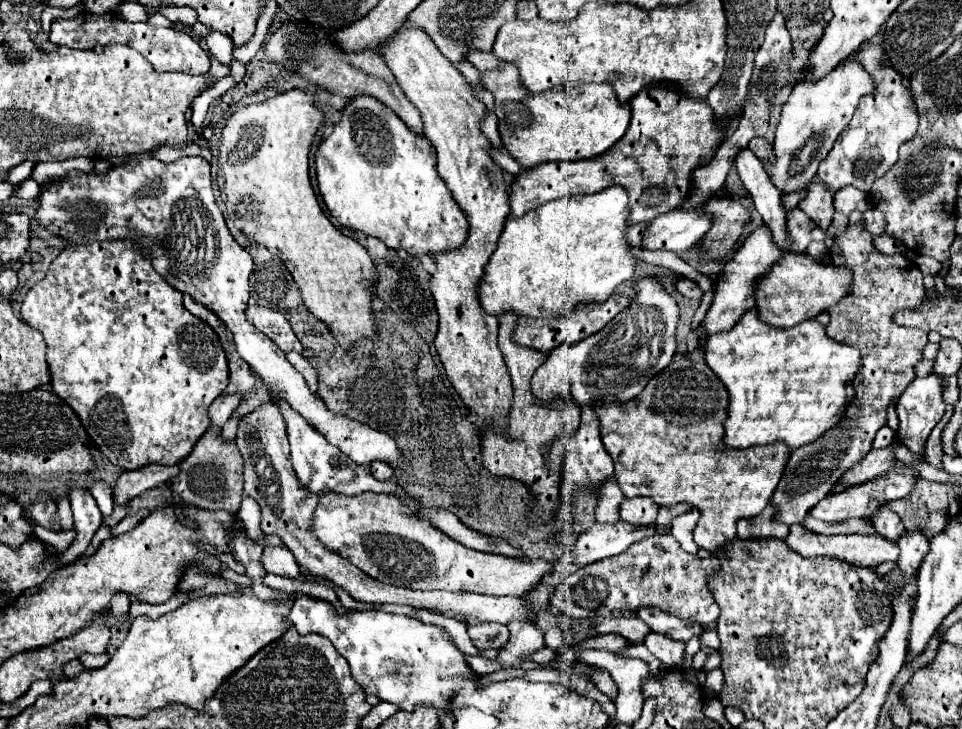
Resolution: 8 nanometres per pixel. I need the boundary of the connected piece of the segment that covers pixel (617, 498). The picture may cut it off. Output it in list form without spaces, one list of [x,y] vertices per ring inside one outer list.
[[[608,477],[602,487],[600,487],[600,497],[598,497],[598,505],[596,505],[596,521],[598,523],[618,523],[620,515],[618,515],[618,505],[624,499],[624,495],[620,493],[618,481],[616,477]]]

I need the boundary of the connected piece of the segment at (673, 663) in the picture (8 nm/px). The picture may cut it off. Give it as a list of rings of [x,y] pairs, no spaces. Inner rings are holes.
[[[650,633],[644,639],[644,645],[648,647],[650,653],[654,653],[666,667],[670,669],[682,669],[682,659],[684,659],[684,641],[674,641],[670,637]]]

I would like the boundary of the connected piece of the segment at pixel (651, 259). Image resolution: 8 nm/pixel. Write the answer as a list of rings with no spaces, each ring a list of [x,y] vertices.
[[[632,247],[630,253],[634,255],[638,261],[652,263],[657,266],[664,266],[679,275],[694,280],[698,283],[703,293],[711,290],[713,282],[707,276],[701,274],[687,262],[679,258],[674,252],[667,250],[650,251],[641,249],[640,247]]]

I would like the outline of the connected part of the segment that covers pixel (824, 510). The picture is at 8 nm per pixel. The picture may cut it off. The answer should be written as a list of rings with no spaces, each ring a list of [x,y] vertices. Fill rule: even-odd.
[[[896,463],[894,469],[890,469],[888,473],[880,475],[880,477],[876,477],[872,481],[866,481],[862,485],[854,485],[852,489],[844,489],[842,493],[834,493],[832,497],[824,497],[824,501],[820,501],[820,505],[816,505],[816,509],[812,509],[810,515],[816,517],[816,519],[832,521],[832,523],[840,523],[840,521],[844,521],[848,517],[858,517],[858,515],[870,517],[870,513],[874,513],[874,509],[882,507],[886,501],[906,497],[914,487],[914,477],[916,477],[916,471],[908,469],[902,463]]]

